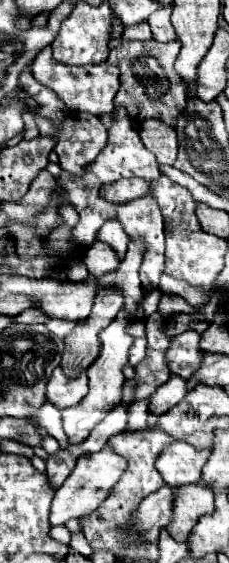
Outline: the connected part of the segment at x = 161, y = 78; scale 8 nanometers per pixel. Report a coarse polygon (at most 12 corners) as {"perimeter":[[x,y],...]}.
{"perimeter":[[121,41],[117,107],[135,121],[177,123],[189,87],[181,43]]}

